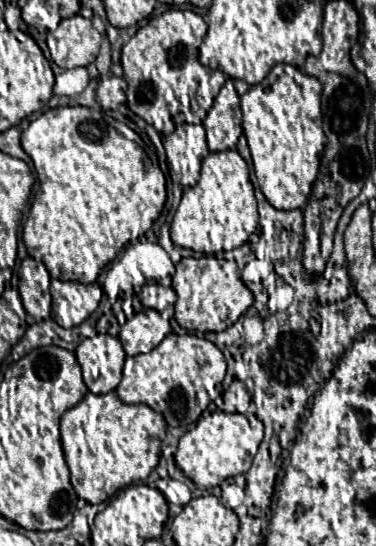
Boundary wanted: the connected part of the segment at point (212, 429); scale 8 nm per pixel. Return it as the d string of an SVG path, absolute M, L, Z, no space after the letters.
M215 410L213 414L201 416L197 426L181 436L175 462L181 472L195 482L197 488L213 488L223 480L243 474L251 468L253 456L263 438L261 432L263 430L251 428L251 422L245 414L225 414L221 410Z

